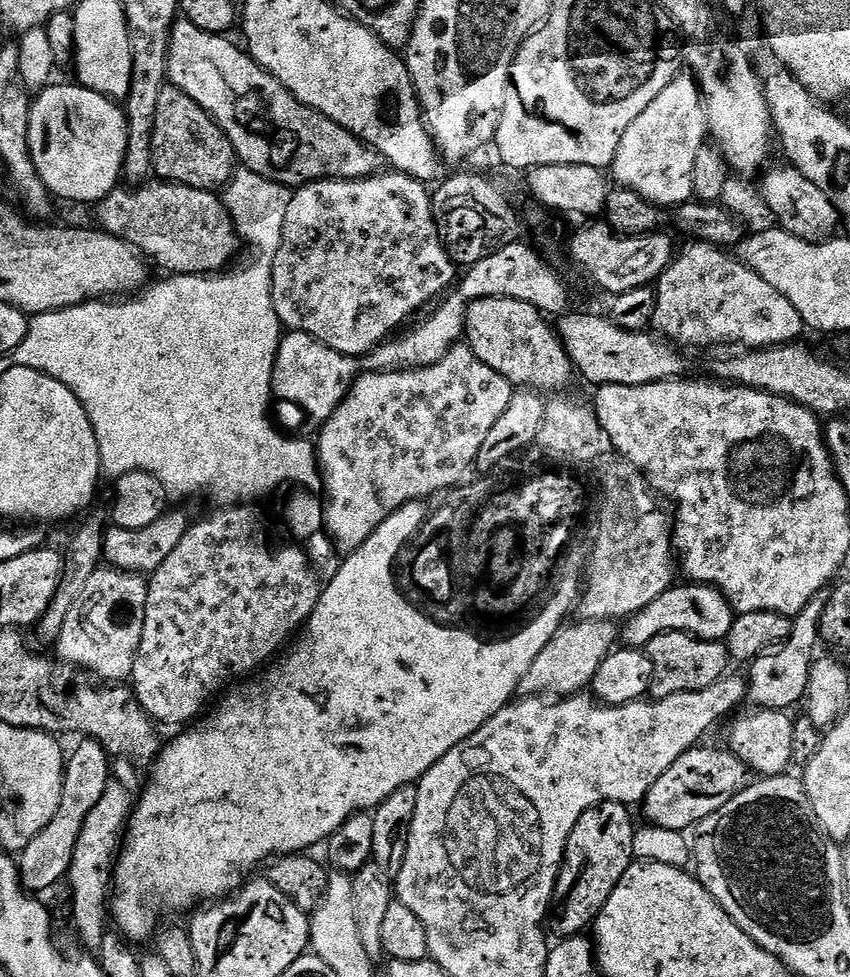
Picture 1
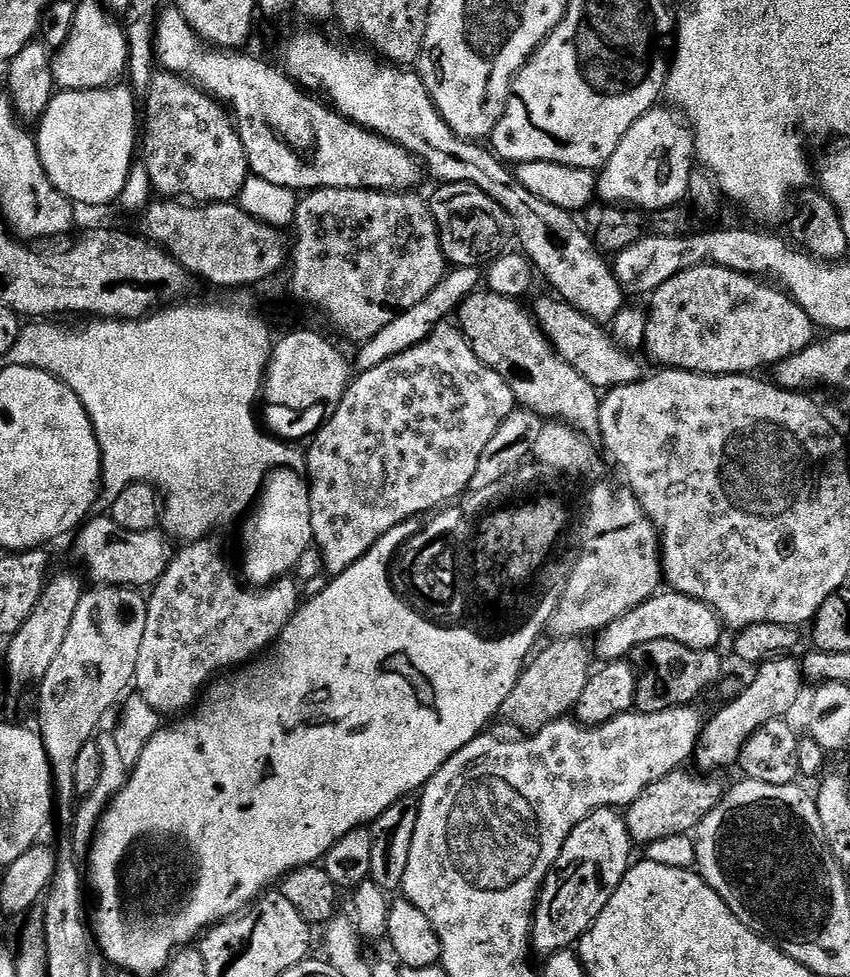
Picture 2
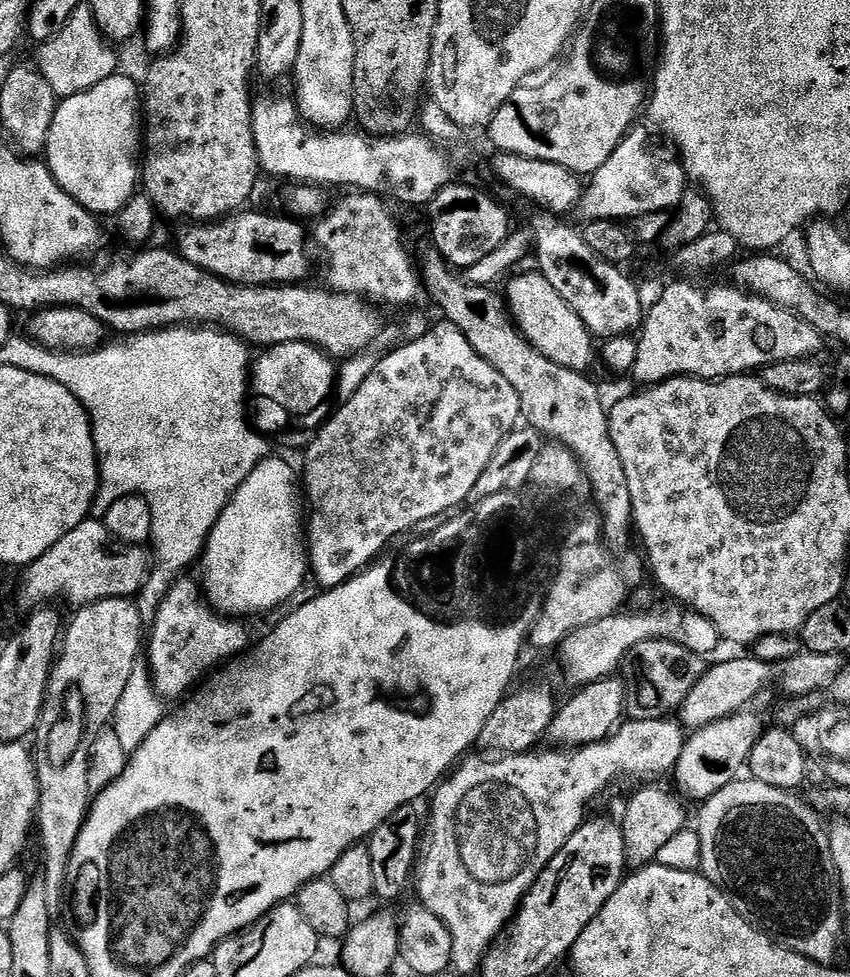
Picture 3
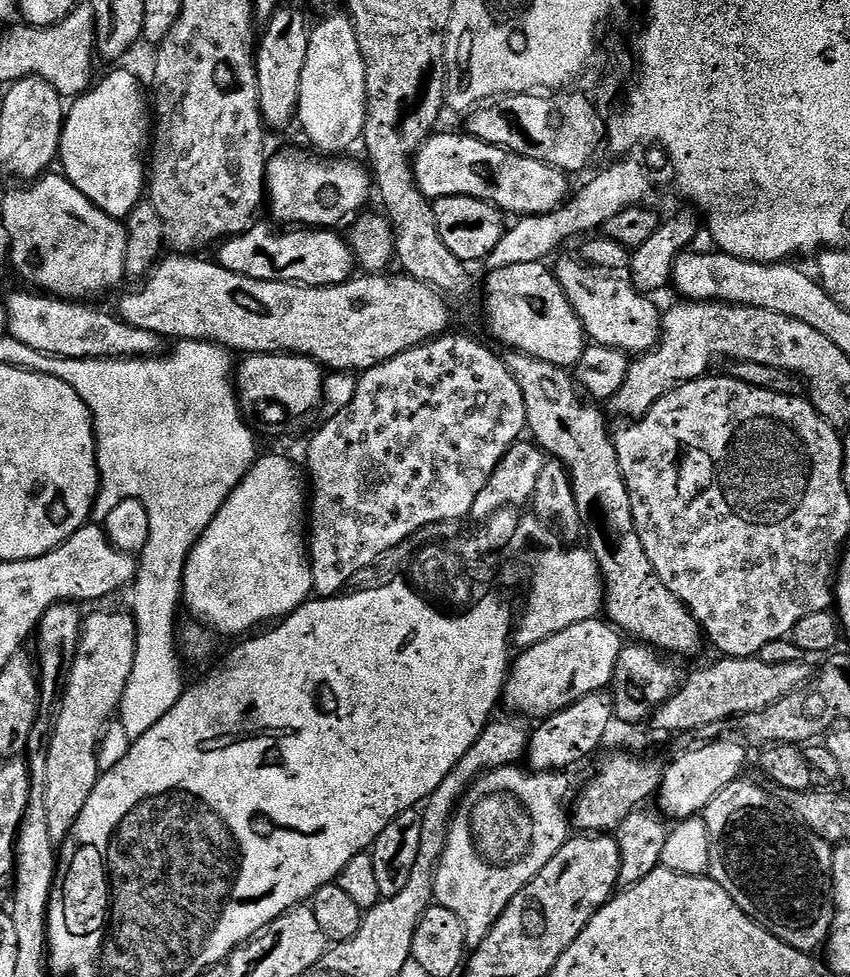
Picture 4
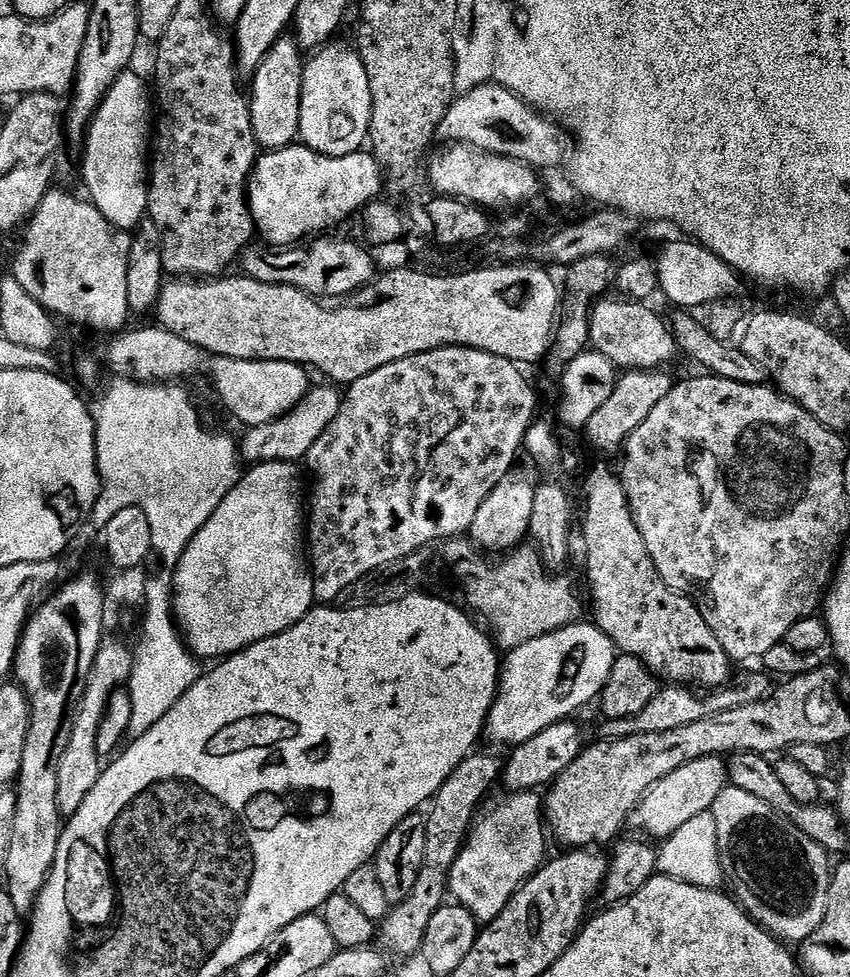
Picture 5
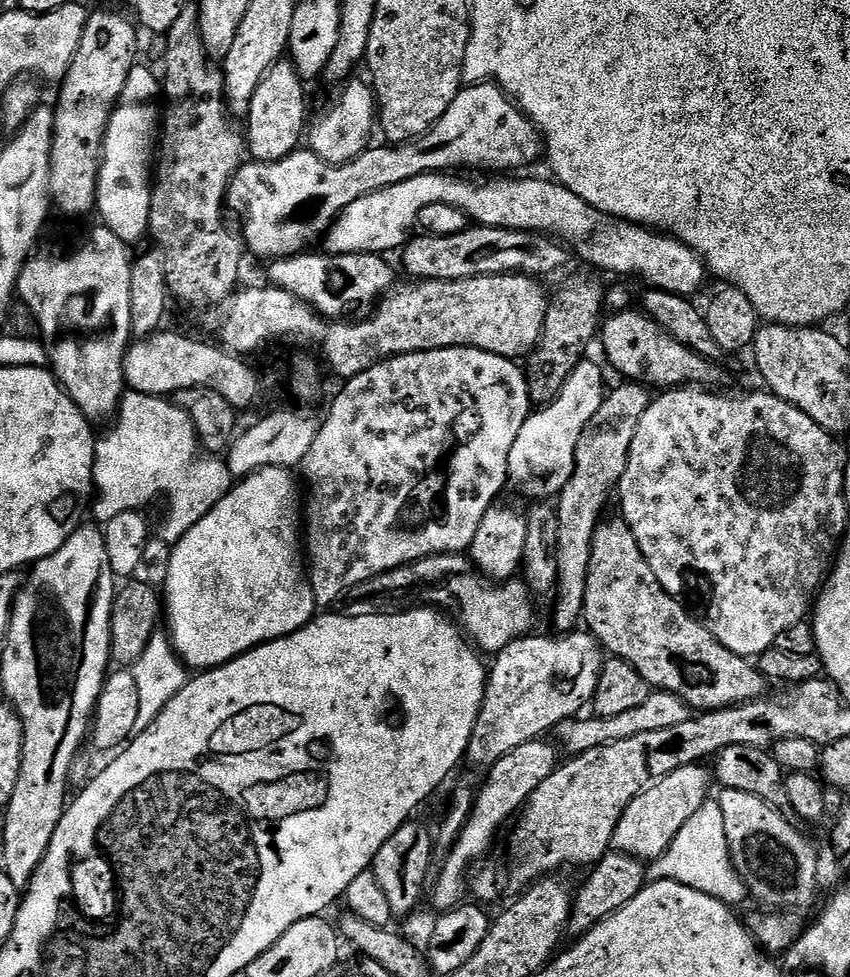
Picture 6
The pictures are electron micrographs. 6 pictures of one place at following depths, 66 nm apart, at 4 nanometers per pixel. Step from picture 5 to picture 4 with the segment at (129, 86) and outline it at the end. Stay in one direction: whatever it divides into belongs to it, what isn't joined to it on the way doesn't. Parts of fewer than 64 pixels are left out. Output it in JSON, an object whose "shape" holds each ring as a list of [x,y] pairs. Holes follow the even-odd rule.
{"shape":[[[112,72],[104,81],[97,83],[95,87],[84,93],[75,101],[76,104],[67,109],[64,118],[64,129],[62,130],[62,136],[60,138],[60,155],[58,157],[59,167],[62,169],[62,174],[74,185],[84,197],[90,202],[94,202],[94,206],[101,208],[108,216],[114,216],[117,218],[126,218],[130,214],[130,210],[134,210],[136,204],[141,203],[142,197],[146,192],[146,141],[150,136],[150,108],[146,103],[146,92],[140,89],[140,84],[136,81],[136,76],[132,72]]]}

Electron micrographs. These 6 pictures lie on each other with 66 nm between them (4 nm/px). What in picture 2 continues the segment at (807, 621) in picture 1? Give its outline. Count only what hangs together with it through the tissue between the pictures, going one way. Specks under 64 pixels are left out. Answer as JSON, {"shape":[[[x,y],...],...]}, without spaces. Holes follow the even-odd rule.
{"shape":[[[785,654],[779,658],[765,660],[763,664],[755,669],[756,677],[749,682],[748,685],[741,687],[736,695],[727,701],[725,708],[720,708],[711,717],[707,717],[704,729],[700,731],[700,740],[696,744],[694,753],[694,764],[701,773],[716,774],[719,768],[728,768],[739,761],[742,754],[742,746],[746,746],[746,742],[750,738],[750,734],[757,732],[761,726],[771,720],[779,720],[787,717],[788,711],[796,704],[796,699],[800,696],[800,687],[806,684],[802,664],[799,659],[793,658],[791,655]]]}

